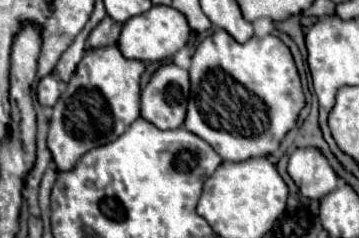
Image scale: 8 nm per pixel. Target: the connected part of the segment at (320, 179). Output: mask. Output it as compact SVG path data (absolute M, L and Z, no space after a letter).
M296 149L288 161L288 175L308 199L322 199L338 187L338 177L318 149Z

